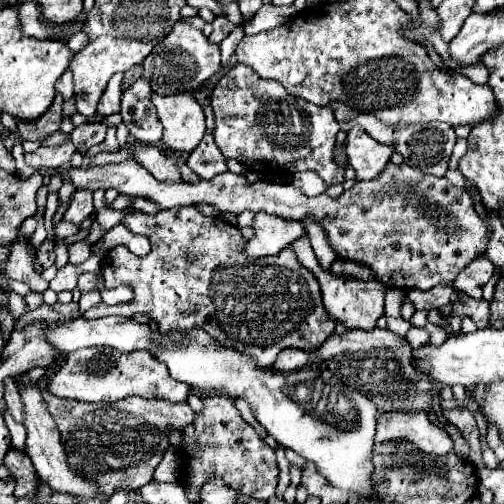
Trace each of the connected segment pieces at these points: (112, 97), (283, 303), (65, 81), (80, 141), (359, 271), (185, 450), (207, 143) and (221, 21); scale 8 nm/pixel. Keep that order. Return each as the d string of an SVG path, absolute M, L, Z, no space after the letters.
M114 74L98 102L98 110L96 110L98 116L106 118L110 114L120 112L120 86L122 86L122 74Z
M176 206L172 210L162 210L156 216L136 212L128 214L122 222L130 232L144 234L152 244L152 250L146 256L136 256L126 246L116 246L100 262L100 272L104 276L106 288L126 284L134 292L128 308L126 304L122 306L124 316L148 314L150 320L158 324L162 334L168 334L172 330L190 332L194 328L204 328L216 342L234 348L240 354L246 354L256 362L256 366L272 366L278 352L284 348L314 352L334 332L336 322L332 322L322 306L318 280L308 268L298 262L296 252L290 246L280 250L280 254L276 256L252 258L244 254L244 246L248 244L248 240L240 234L236 226L224 222L218 216L208 218L200 214L194 206Z
M66 70L64 76L56 82L56 90L58 90L66 100L72 98L72 92L74 92L74 90L72 90L72 72L70 72L70 70Z
M104 122L85 123L76 127L71 132L71 139L77 151L85 154L91 147L102 142L105 139L107 128Z
M336 260L330 266L330 272L336 276L344 276L344 278L352 278L352 280L360 280L360 282L370 282L374 276L370 272L370 268L358 264L358 262L348 262L348 260Z
M208 396L204 398L204 410L196 414L194 424L186 426L182 432L182 470L188 472L188 498L198 502L198 488L214 476L220 476L228 486L248 494L256 500L268 500L276 494L278 484L278 462L274 450L258 436L258 432L246 424L238 410L234 408L232 398L226 396Z
M204 134L202 142L190 152L186 164L202 178L202 180L210 180L216 174L222 174L228 170L226 166L226 158L224 154L214 146L214 136L212 134Z
M216 16L214 22L212 22L212 26L214 26L214 30L208 36L208 42L210 44L220 44L236 28L236 24L232 24L226 16Z

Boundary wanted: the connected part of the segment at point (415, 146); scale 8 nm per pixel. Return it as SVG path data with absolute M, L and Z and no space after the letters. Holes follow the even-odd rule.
M330 102L330 106L332 106L334 116L336 116L338 124L342 126L342 130L350 130L354 126L360 126L362 130L366 130L378 142L394 146L394 150L398 154L402 154L402 158L408 166L412 166L416 170L422 170L424 174L444 176L448 172L448 158L450 158L452 146L456 142L456 134L454 134L452 126L448 126L444 122L430 122L428 126L384 126L384 122L380 122L374 114L358 114L342 102ZM424 142L440 142L440 146L436 146L436 144L428 146Z

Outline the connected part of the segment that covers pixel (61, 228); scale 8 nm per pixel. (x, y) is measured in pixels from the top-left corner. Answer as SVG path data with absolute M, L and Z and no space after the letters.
M60 220L60 222L54 227L56 237L70 238L74 234L78 234L78 226L76 224L70 224L66 220Z

